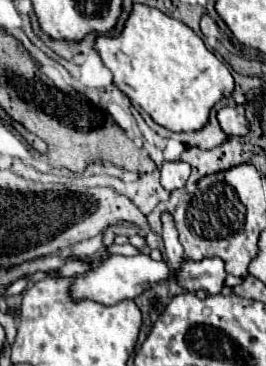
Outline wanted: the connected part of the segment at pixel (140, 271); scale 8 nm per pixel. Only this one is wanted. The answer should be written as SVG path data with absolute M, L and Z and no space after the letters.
M112 254L106 260L102 260L100 266L96 266L96 268L84 272L84 274L76 274L76 278L70 286L70 298L74 302L94 300L94 302L104 304L104 306L114 306L122 300L136 298L138 294L142 294L152 284L166 280L170 274L174 274L174 270L166 262L162 262L162 260L156 262L146 254L136 254L136 256L130 256L130 258Z

